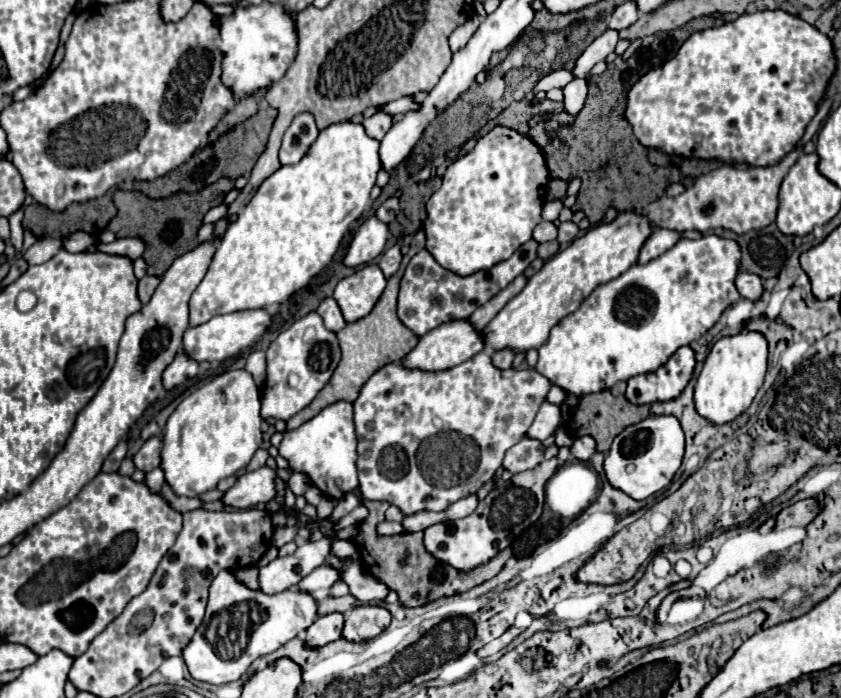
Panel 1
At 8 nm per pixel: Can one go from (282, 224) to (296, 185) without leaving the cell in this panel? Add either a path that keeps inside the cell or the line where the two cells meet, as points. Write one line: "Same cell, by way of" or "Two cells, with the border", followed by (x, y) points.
Same cell, by way of (296, 205)

